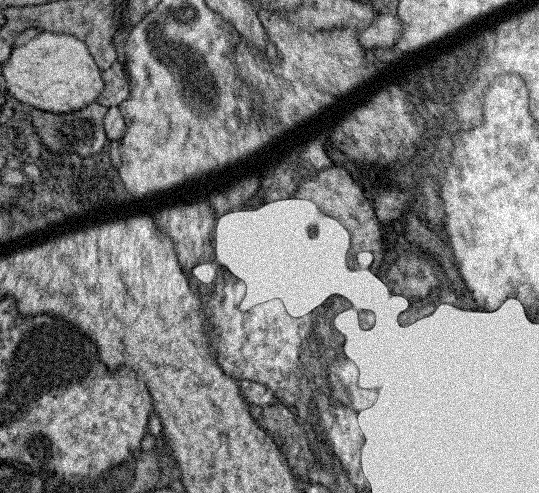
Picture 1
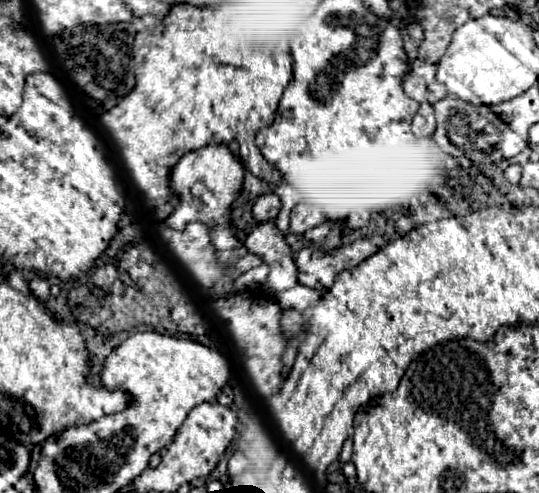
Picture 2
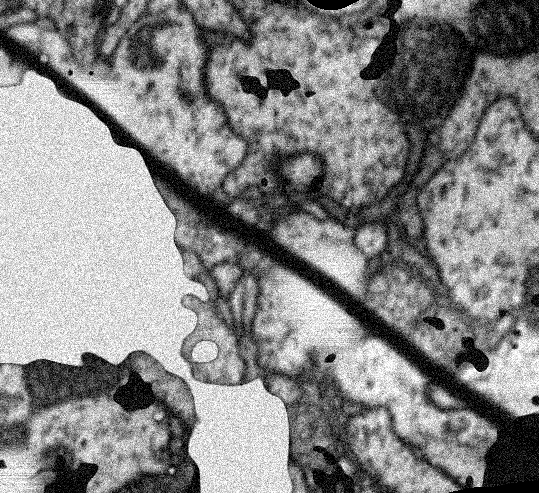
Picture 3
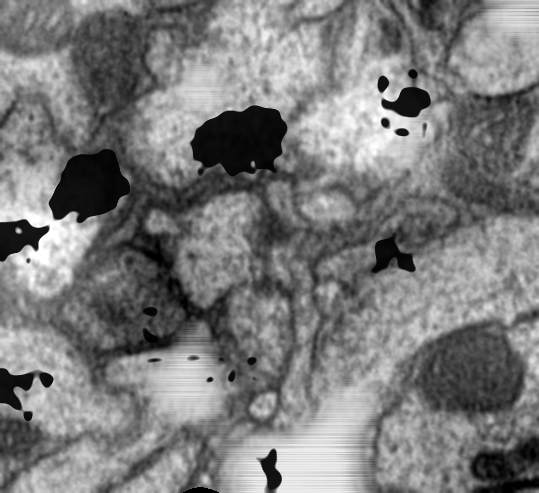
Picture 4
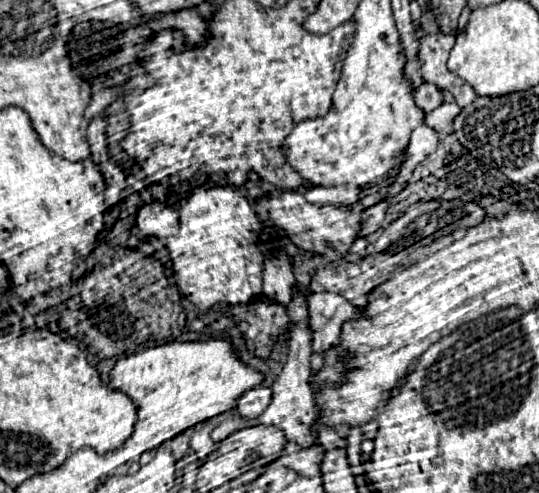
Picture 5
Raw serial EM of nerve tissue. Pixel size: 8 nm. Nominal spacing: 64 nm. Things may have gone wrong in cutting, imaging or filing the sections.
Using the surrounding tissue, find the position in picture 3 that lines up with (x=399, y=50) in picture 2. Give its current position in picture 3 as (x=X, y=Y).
(x=114, y=57)

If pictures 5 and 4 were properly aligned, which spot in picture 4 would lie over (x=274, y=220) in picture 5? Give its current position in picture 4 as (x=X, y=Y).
(x=287, y=209)

